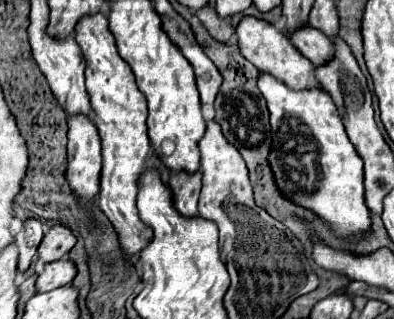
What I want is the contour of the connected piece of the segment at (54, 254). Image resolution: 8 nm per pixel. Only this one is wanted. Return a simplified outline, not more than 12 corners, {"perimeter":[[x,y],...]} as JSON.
{"perimeter":[[64,224],[44,234],[38,262],[60,260],[76,244],[76,236]]}

